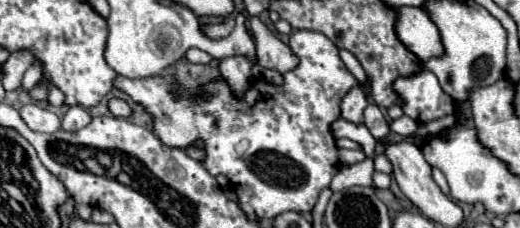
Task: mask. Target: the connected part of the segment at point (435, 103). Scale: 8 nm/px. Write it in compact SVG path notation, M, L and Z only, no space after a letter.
M421 65L421 71L411 77L397 77L393 89L403 103L405 115L417 123L451 115L451 97L439 87L437 77L425 65Z

